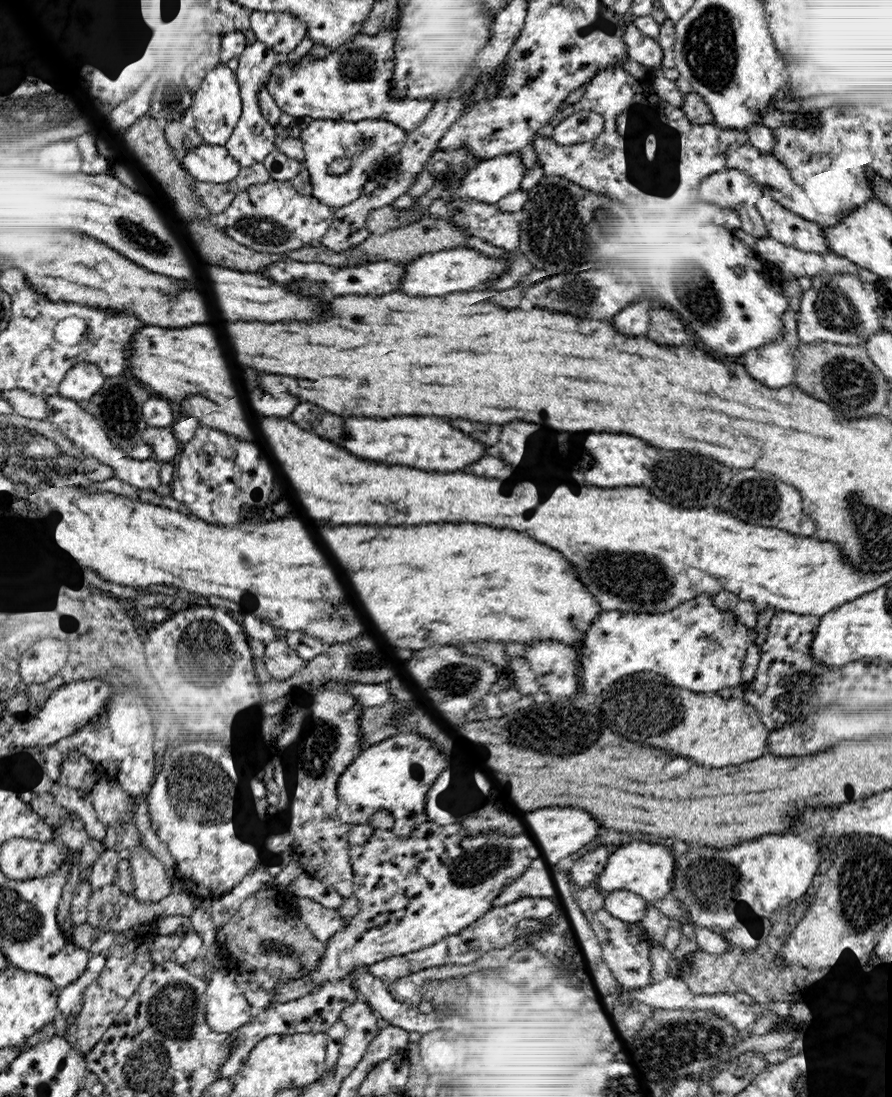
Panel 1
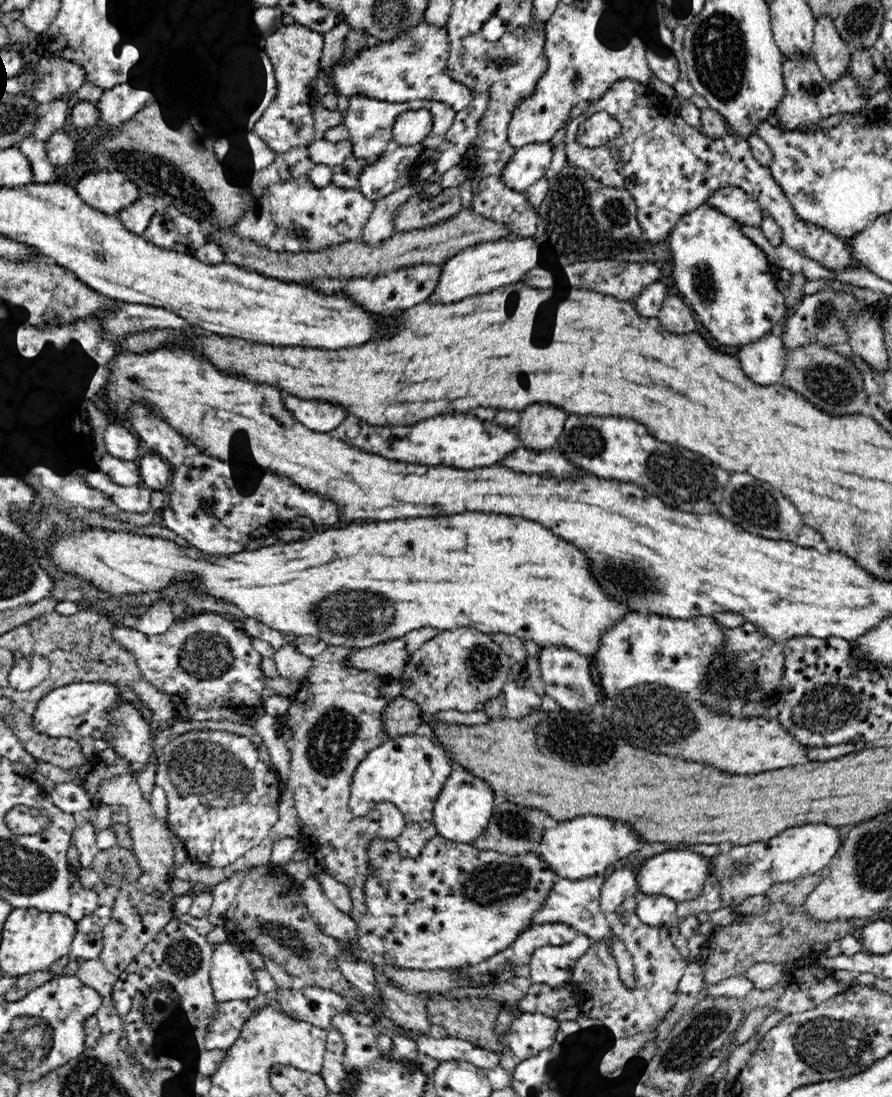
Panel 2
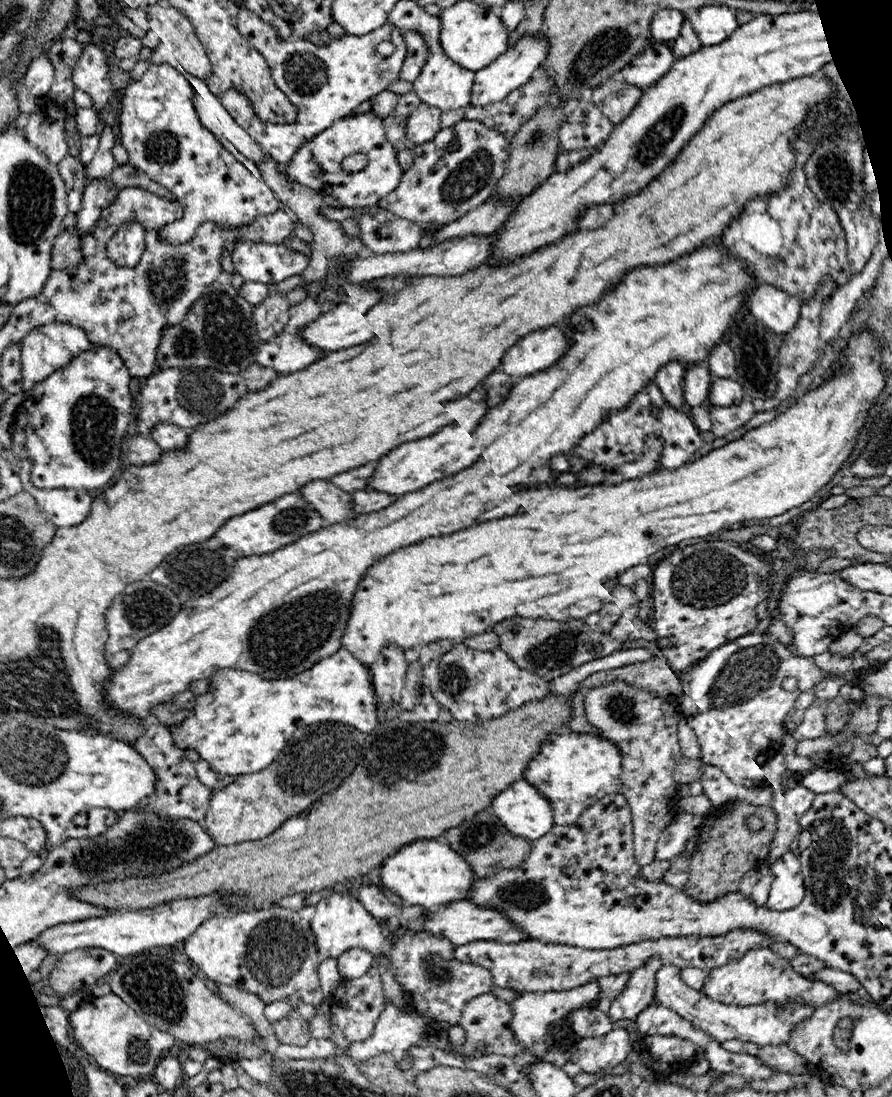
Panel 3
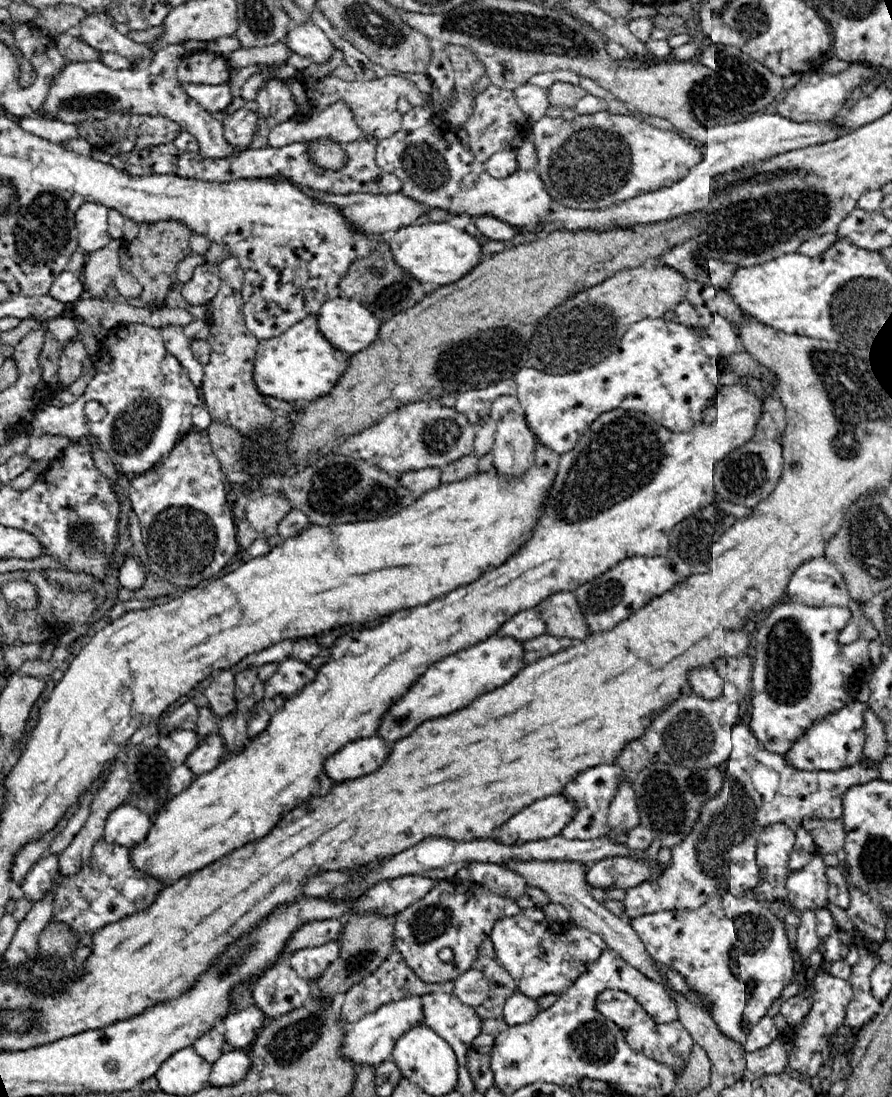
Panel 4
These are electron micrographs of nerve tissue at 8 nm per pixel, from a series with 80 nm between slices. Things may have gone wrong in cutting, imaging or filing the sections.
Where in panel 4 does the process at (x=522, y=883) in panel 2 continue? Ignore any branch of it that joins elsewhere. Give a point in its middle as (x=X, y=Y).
(x=17, y=194)

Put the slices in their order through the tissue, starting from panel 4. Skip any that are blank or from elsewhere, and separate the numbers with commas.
4, 3, 1, 2

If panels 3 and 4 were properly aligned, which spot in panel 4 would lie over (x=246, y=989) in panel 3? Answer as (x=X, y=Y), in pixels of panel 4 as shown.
(x=623, y=126)

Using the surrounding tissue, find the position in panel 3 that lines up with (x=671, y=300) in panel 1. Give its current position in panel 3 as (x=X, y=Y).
(x=119, y=425)

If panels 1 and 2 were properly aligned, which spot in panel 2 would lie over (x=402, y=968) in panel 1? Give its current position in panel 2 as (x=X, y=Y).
(x=410, y=986)

